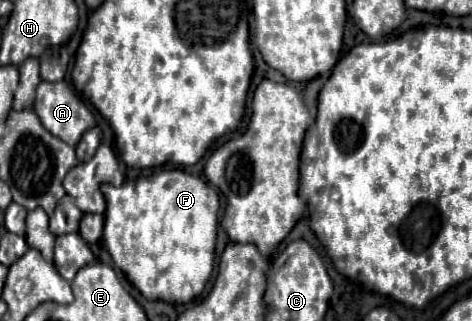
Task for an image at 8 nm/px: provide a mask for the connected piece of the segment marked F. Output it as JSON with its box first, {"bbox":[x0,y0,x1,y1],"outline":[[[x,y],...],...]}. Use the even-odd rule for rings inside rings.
{"bbox":[101,170,221,304],"outline":[[[161,170],[151,176],[139,176],[135,180],[127,180],[119,188],[101,184],[101,192],[107,200],[103,242],[115,266],[127,274],[127,280],[139,288],[143,298],[189,304],[195,296],[199,296],[213,272],[217,216],[221,206],[219,194],[205,180],[183,170]]]}

